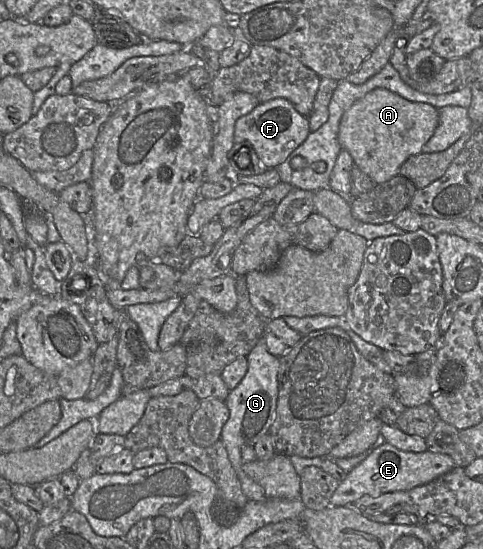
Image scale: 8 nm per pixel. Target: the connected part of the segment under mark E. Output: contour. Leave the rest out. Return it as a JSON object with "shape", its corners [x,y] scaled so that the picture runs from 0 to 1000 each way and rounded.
{"shape":[[[799,805],[772,818],[747,843],[716,863],[689,898],[683,922],[729,922],[752,903],[785,903],[803,896],[849,893],[892,878],[940,851],[944,847],[930,829],[884,820],[834,821]]]}

